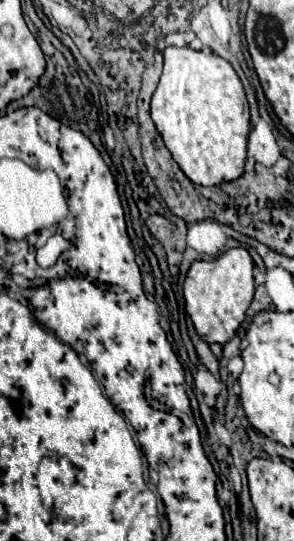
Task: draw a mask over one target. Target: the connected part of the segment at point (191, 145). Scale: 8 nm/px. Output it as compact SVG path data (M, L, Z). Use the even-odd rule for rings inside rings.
M167 47L165 67L151 99L151 117L181 171L195 185L219 185L243 175L249 105L243 85L225 59L191 47Z

